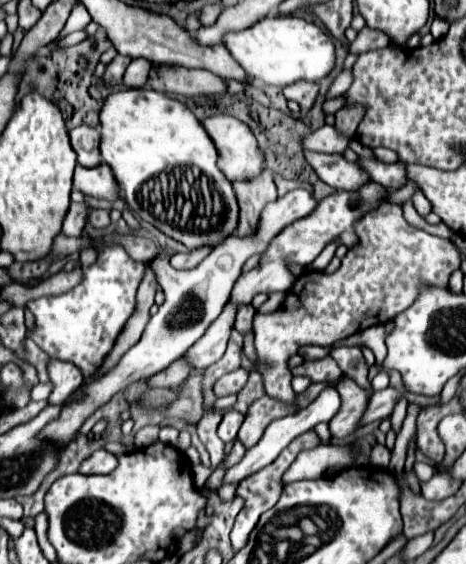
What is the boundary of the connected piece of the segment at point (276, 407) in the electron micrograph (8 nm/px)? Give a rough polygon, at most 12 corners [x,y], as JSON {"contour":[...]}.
{"contour":[[268,395],[250,405],[238,439],[250,449],[264,429],[292,415],[290,403]]}

